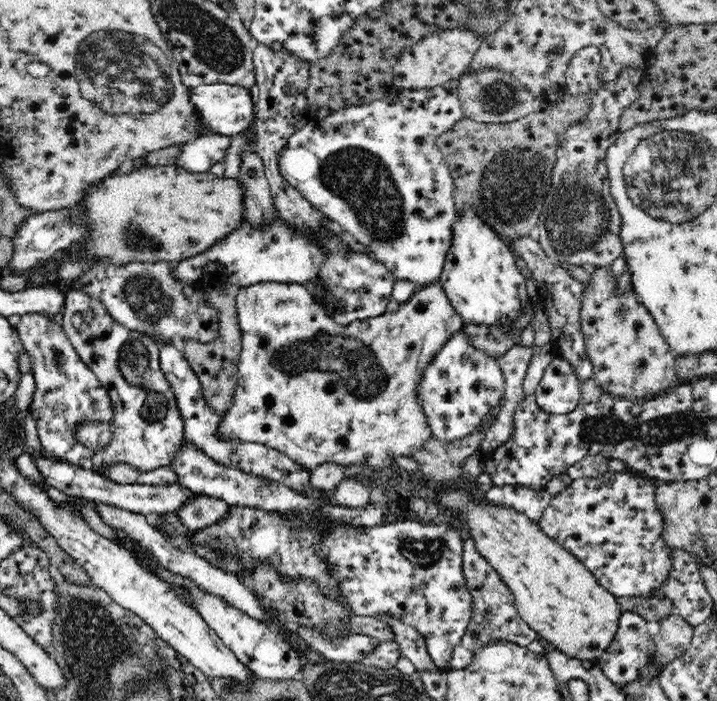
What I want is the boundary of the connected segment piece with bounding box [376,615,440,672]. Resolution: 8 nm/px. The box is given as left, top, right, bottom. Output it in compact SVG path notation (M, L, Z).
M389 615L376 616L387 623L394 633L394 641L400 647L401 656L406 656L418 670L440 671L432 657L428 654L426 639L418 629L413 626L402 624L397 619L389 618Z

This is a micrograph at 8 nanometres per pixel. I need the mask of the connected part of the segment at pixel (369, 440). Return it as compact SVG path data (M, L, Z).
M436 282L428 285L428 288L416 290L405 302L401 303L395 312L386 312L382 316L375 316L364 320L356 320L348 326L338 324L333 318L325 314L325 308L316 301L309 292L305 283L258 283L251 287L239 287L236 296L236 312L239 313L239 326L242 329L242 347L239 364L237 367L237 386L232 406L223 415L219 432L224 438L232 438L239 441L247 441L250 444L265 444L287 454L291 460L304 468L314 470L322 464L363 465L371 470L388 470L394 463L395 457L412 458L412 453L419 449L424 442L432 437L430 425L428 425L427 413L423 411L423 405L419 403L419 387L423 380L424 371L431 367L436 354L442 351L444 344L452 339L463 329L463 318L454 310L454 307L445 297L441 284Z

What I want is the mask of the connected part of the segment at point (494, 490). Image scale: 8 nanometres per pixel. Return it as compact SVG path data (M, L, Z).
M492 485L485 488L484 496L490 504L513 508L516 512L525 514L532 522L536 523L542 518L544 510L553 497L546 490L533 491L521 485L502 487Z

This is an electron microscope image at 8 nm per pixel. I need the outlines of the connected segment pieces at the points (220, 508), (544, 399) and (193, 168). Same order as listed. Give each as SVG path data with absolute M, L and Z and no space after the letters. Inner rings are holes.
M200 494L190 498L180 510L176 510L179 521L193 531L218 524L230 514L229 504L213 496Z
M555 355L536 388L535 400L549 414L568 414L582 404L580 385L572 366Z
M211 133L184 143L176 155L175 165L186 168L188 172L209 172L212 166L224 158L230 146L229 138Z

